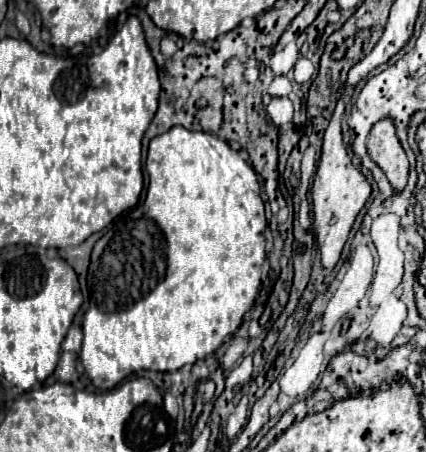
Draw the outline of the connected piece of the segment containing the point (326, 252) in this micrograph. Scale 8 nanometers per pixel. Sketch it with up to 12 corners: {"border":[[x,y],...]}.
{"border":[[343,104],[313,178],[313,230],[333,270],[371,184],[341,138]]}

